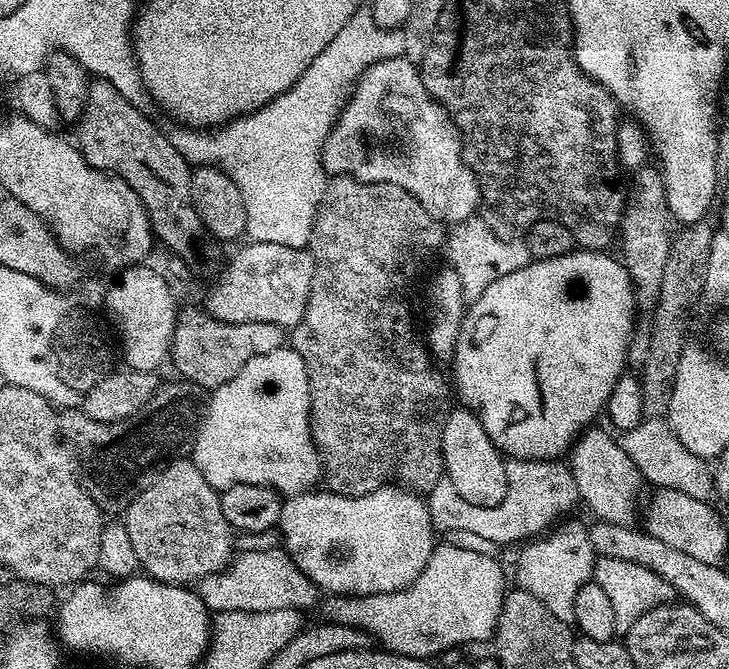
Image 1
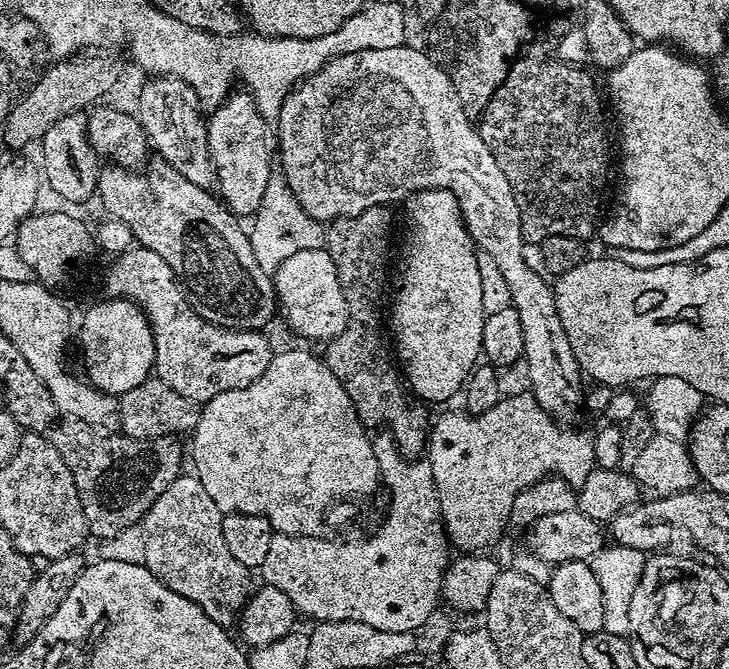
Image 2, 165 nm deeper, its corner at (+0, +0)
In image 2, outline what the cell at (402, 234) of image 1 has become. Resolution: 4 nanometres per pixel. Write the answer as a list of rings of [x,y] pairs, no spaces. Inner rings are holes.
[[[382,204],[370,206],[370,210],[362,210],[362,214],[357,216],[331,221],[327,229],[326,247],[334,258],[342,290],[348,299],[348,325],[342,334],[327,341],[326,363],[350,394],[361,422],[366,426],[389,424],[397,448],[405,456],[416,458],[425,451],[430,435],[430,416],[428,420],[428,412],[424,409],[427,407],[410,395],[405,377],[390,351],[385,317],[384,320],[380,317],[380,299],[384,296],[384,283],[388,280],[392,211],[391,207]]]

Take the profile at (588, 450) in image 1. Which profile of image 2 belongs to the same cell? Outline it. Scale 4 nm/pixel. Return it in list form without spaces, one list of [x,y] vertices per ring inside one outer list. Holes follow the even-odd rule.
[[[411,46],[391,48],[390,50],[358,50],[350,54],[342,54],[338,58],[331,60],[326,66],[322,66],[322,70],[318,70],[313,76],[308,76],[305,80],[301,80],[288,93],[288,97],[284,100],[284,106],[278,117],[278,123],[280,123],[280,132],[278,128],[278,154],[279,157],[280,154],[282,156],[282,164],[284,166],[284,172],[282,172],[283,179],[288,181],[288,185],[292,192],[295,193],[301,206],[316,220],[331,222],[333,220],[341,220],[344,216],[362,214],[362,210],[370,210],[370,206],[378,206],[379,204],[392,206],[395,205],[395,200],[401,199],[400,201],[403,201],[415,193],[426,191],[427,188],[445,188],[455,194],[456,200],[460,204],[460,213],[464,216],[464,222],[468,225],[468,232],[472,235],[472,240],[476,243],[477,249],[485,257],[487,257],[486,255],[492,256],[493,262],[496,263],[493,264],[495,271],[500,272],[502,278],[506,278],[506,286],[510,286],[512,307],[516,309],[518,318],[522,322],[522,342],[524,343],[522,364],[528,367],[528,380],[532,383],[530,394],[535,397],[540,408],[546,410],[553,420],[557,422],[572,422],[572,419],[579,414],[580,403],[584,400],[583,382],[585,383],[585,381],[582,379],[580,364],[574,358],[574,350],[570,346],[570,338],[566,338],[566,330],[562,326],[562,318],[558,314],[553,285],[539,271],[536,273],[528,265],[528,260],[524,257],[526,241],[522,234],[520,207],[516,201],[514,190],[510,186],[506,174],[502,174],[502,166],[498,166],[494,154],[482,142],[479,127],[466,114],[466,110],[456,93],[456,88],[452,85],[452,80],[444,72],[444,69],[440,67],[439,63],[433,57],[431,60],[426,53],[419,52],[418,49],[411,48]]]

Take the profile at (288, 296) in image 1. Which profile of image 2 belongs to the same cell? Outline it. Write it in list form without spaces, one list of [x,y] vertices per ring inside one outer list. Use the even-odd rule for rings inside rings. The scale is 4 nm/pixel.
[[[327,247],[300,250],[274,270],[279,315],[300,336],[308,340],[333,340],[348,325],[348,299],[342,290],[334,258]]]

